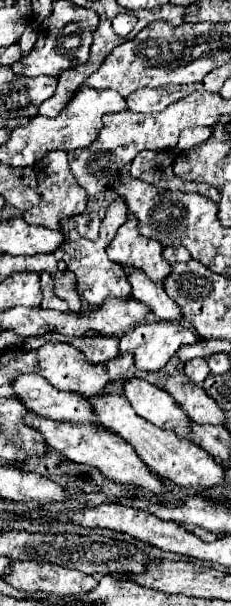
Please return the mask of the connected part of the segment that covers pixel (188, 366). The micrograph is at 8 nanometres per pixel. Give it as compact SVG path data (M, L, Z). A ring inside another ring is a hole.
M193 359L193 361L185 363L185 375L193 381L193 385L203 385L205 377L209 375L209 367L207 367L205 359Z

